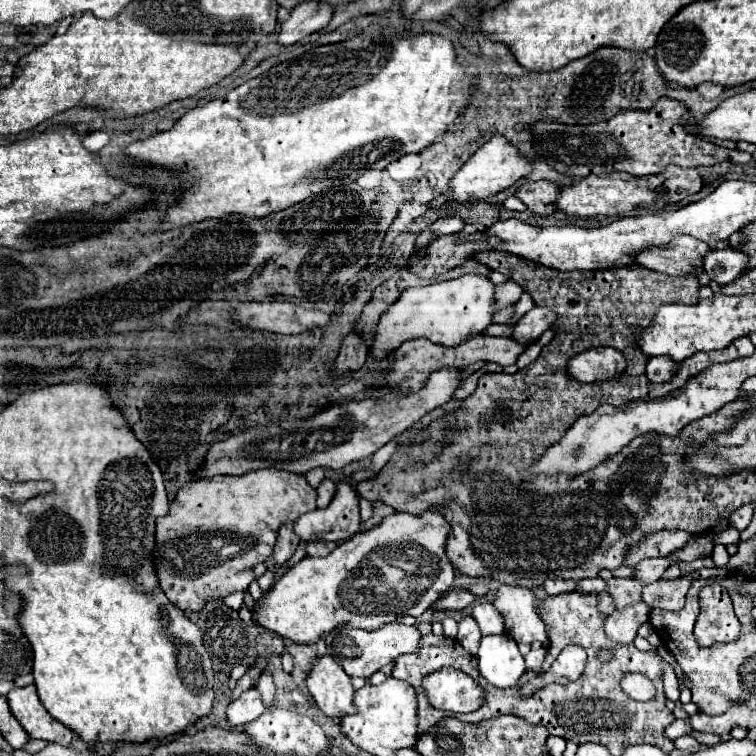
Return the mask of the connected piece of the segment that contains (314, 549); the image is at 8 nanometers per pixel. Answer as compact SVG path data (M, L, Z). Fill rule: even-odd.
M310 542L306 544L306 552L308 556L328 556L328 552L332 552L336 548L336 542Z

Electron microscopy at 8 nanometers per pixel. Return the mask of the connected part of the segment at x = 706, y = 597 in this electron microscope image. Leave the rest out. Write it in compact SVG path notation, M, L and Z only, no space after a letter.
M704 586L700 590L700 616L696 620L696 642L704 648L738 640L742 624L730 610L728 592L718 586Z

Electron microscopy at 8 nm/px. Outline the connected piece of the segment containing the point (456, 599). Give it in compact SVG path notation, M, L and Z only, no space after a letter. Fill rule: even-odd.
M454 588L454 590L450 590L444 598L436 600L436 602L430 606L430 610L434 610L434 612L440 612L440 610L464 610L464 608L472 606L474 598L476 598L476 596L470 594L468 590L464 590L464 588Z

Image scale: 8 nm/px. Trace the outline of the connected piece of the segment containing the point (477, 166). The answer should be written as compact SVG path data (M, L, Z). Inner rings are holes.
M494 134L486 144L482 144L474 156L468 158L468 162L454 174L450 180L450 194L448 202L472 202L472 200L486 200L488 196L502 192L504 188L510 188L520 178L528 176L530 164L528 160L518 156L518 150L508 144L508 140L500 134Z

